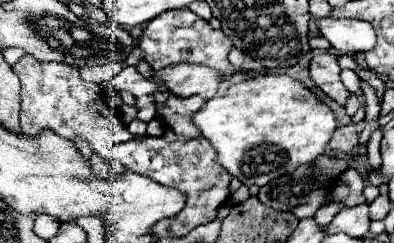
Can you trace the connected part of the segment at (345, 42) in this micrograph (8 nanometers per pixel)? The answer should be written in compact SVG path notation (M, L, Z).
M323 17L317 23L319 33L333 45L333 49L351 55L367 53L375 47L375 29L361 19L333 19Z

